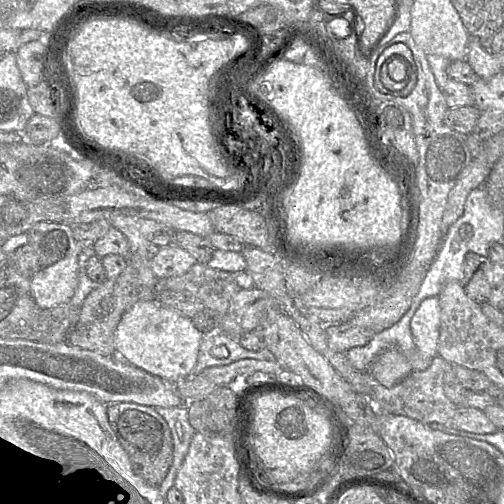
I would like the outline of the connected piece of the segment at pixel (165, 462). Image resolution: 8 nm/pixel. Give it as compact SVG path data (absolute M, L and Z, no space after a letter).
M117 402L107 406L109 423L122 447L129 454L133 470L148 485L159 487L173 458L172 434L166 420L151 406L131 402Z

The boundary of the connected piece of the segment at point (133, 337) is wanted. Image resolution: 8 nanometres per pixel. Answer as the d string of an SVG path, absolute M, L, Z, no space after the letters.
M156 299L139 301L123 314L117 326L115 352L131 365L168 383L174 383L189 376L195 367L203 336L204 334L194 326L192 320L178 311L163 306Z

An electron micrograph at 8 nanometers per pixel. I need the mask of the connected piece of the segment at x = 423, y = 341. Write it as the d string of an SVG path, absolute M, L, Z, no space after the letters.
M438 296L426 298L421 302L410 322L416 348L432 358L438 355L440 311Z

